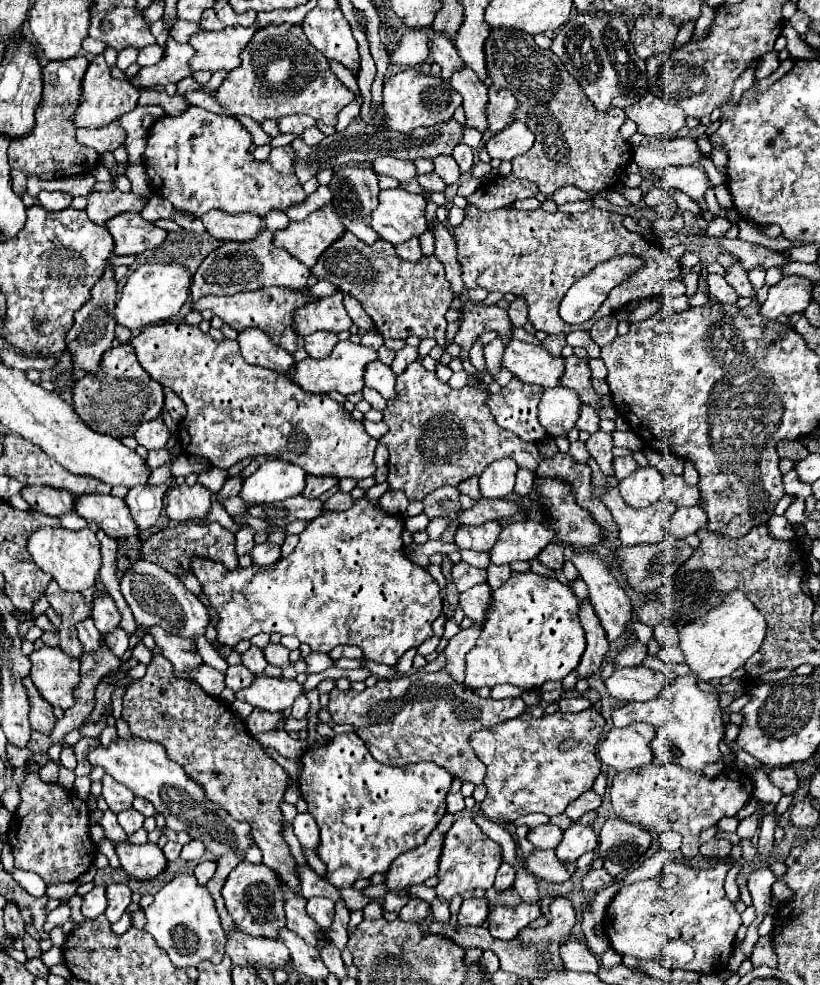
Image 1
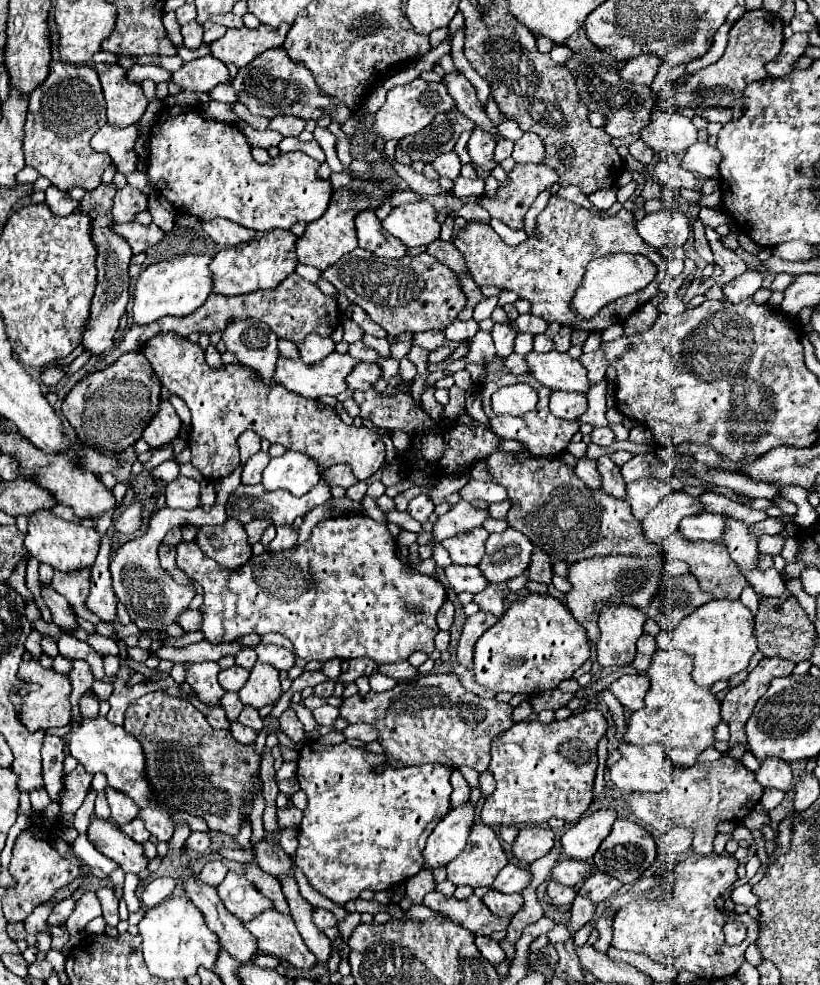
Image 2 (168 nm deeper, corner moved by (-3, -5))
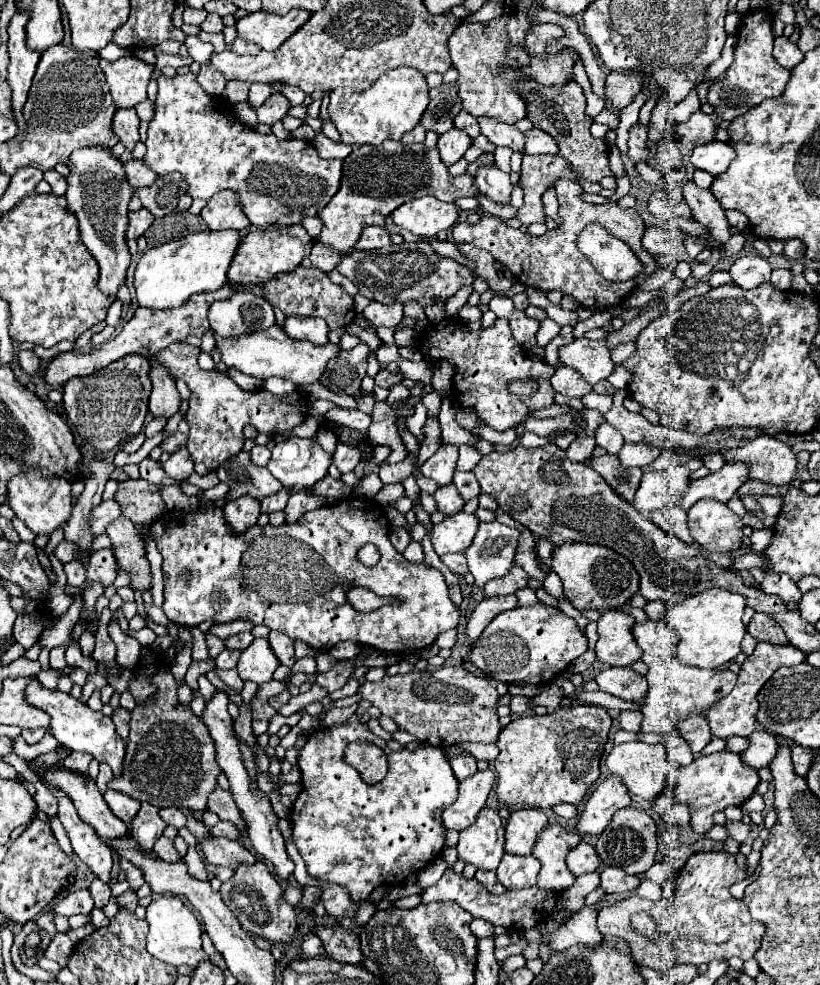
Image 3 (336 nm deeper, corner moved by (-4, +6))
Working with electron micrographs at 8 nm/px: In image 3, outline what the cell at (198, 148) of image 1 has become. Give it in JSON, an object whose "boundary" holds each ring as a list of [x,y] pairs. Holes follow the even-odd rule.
{"boundary":[[[178,75],[178,77],[160,77],[158,79],[158,99],[156,99],[156,113],[148,127],[146,139],[146,155],[144,163],[152,169],[158,177],[166,173],[182,173],[188,181],[188,195],[192,199],[210,201],[210,197],[218,191],[230,189],[242,203],[244,213],[248,215],[250,223],[256,227],[286,227],[300,223],[304,215],[316,217],[316,213],[328,205],[332,195],[340,187],[342,177],[342,161],[340,159],[322,159],[316,147],[310,141],[300,139],[286,139],[278,141],[274,133],[262,135],[248,125],[240,123],[232,115],[232,107],[224,97],[208,95],[198,83],[196,75]]]}

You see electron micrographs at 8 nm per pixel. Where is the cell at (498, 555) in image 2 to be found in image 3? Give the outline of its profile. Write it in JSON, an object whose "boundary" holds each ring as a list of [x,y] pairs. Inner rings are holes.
{"boundary":[[[498,521],[480,523],[476,539],[466,551],[468,567],[478,587],[490,579],[504,577],[512,569],[518,539],[520,531],[516,527],[508,527]]]}

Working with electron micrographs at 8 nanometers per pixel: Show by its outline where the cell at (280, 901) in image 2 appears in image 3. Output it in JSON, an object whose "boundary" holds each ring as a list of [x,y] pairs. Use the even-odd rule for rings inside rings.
{"boundary":[[[210,839],[210,841],[202,841],[200,843],[206,859],[214,865],[224,865],[224,867],[232,867],[238,869],[240,865],[252,867],[256,863],[256,857],[244,849],[238,841],[232,839]]]}

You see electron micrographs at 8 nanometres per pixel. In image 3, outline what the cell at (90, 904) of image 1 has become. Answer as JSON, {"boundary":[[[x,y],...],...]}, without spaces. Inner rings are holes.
{"boundary":[[[80,889],[80,891],[70,891],[70,893],[64,895],[62,899],[58,899],[52,909],[54,909],[58,915],[70,917],[70,915],[76,915],[76,913],[90,915],[92,907],[94,907],[94,901],[92,901],[92,897],[90,897],[90,891],[88,891],[88,889]]]}

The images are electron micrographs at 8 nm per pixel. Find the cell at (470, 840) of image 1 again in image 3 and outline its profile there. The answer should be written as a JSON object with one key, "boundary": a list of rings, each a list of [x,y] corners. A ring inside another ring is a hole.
{"boundary":[[[484,807],[476,823],[460,833],[458,859],[476,869],[494,871],[504,855],[504,825],[498,811]]]}

